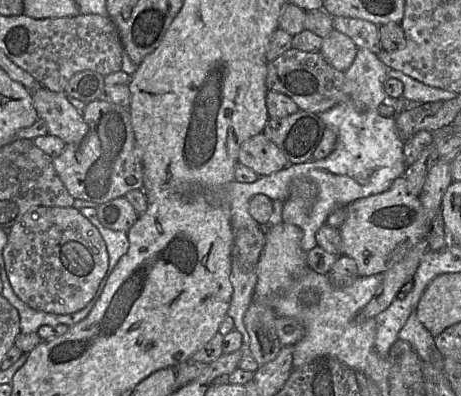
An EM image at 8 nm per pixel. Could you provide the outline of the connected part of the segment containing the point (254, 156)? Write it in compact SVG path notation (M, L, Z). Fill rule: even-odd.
M263 133L241 144L238 163L250 168L259 176L278 172L290 164L283 152Z

